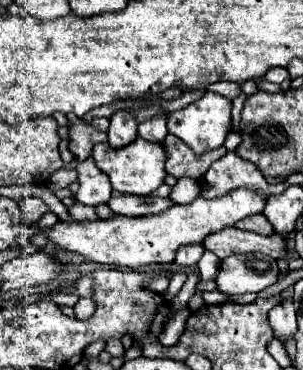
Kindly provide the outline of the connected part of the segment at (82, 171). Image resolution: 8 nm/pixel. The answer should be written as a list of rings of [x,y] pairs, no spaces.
[[[88,157],[86,161],[78,163],[76,169],[78,169],[78,183],[80,183],[76,201],[82,205],[90,205],[90,207],[108,203],[108,199],[112,197],[112,185],[108,177],[96,167],[94,159]]]

